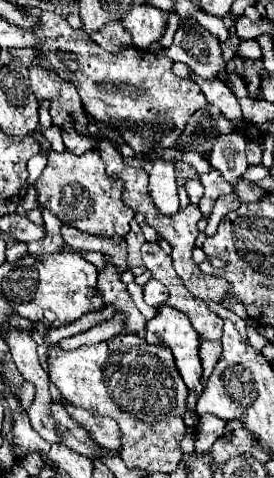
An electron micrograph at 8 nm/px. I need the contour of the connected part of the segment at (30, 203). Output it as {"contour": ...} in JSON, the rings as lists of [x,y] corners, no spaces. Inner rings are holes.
{"contour":[[[33,185],[29,186],[26,196],[21,203],[17,206],[16,213],[22,216],[26,216],[28,211],[38,208],[37,191]]]}

